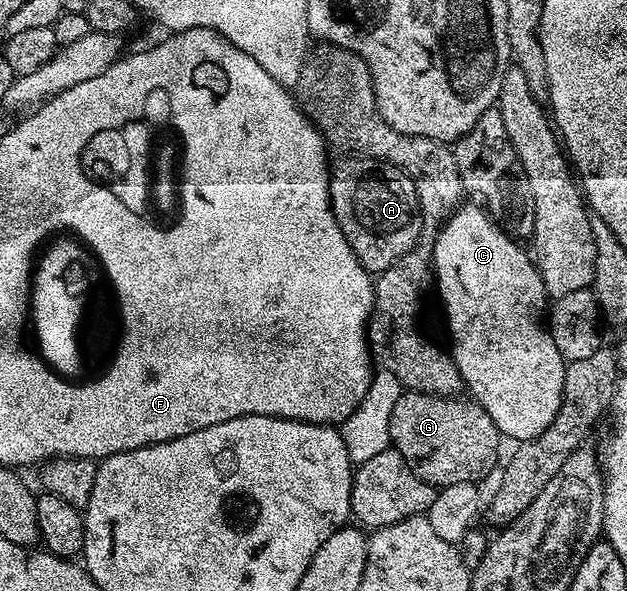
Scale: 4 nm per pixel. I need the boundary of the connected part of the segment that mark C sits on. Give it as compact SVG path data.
M468 204L460 205L459 209L455 211L454 214L451 215L450 218L447 219L446 222L443 223L442 228L439 229L439 235L437 236L437 240L435 241L435 261L433 263L433 278L437 283L437 290L439 286L439 298L443 301L443 310L447 313L447 330L451 333L451 342L452 346L449 346L449 353L452 358L455 359L455 363L457 364L457 368L459 369L459 374L463 378L463 385L469 391L471 389L470 397L474 399L474 401L478 402L479 407L485 412L489 412L489 416L493 420L493 424L497 424L497 428L499 429L500 435L504 439L507 438L515 438L514 441L516 443L527 442L531 438L535 438L541 432L545 432L545 428L549 428L553 424L553 420L557 416L557 412L561 408L561 404L563 403L563 389L565 388L565 372L567 371L567 363L564 362L563 357L561 356L561 352L557 352L557 344L553 344L553 340L551 339L550 329L545 325L545 311L549 306L549 295L547 293L547 289L545 288L545 284L541 280L541 276L539 275L539 268L535 265L534 257L530 253L527 254L522 250L520 243L516 241L516 239L512 238L510 234L507 234L502 226L499 225L498 222L495 221L494 218L491 217L490 214L487 213L486 209L482 205L474 204L475 206L467 206Z

